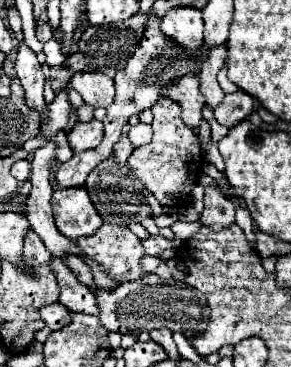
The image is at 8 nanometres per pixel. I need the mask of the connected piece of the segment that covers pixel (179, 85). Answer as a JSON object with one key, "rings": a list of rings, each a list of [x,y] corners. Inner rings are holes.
{"rings":[[[183,75],[183,79],[175,79],[175,83],[167,87],[167,97],[181,105],[181,119],[185,125],[191,129],[199,127],[205,99],[201,97],[197,75]]]}

